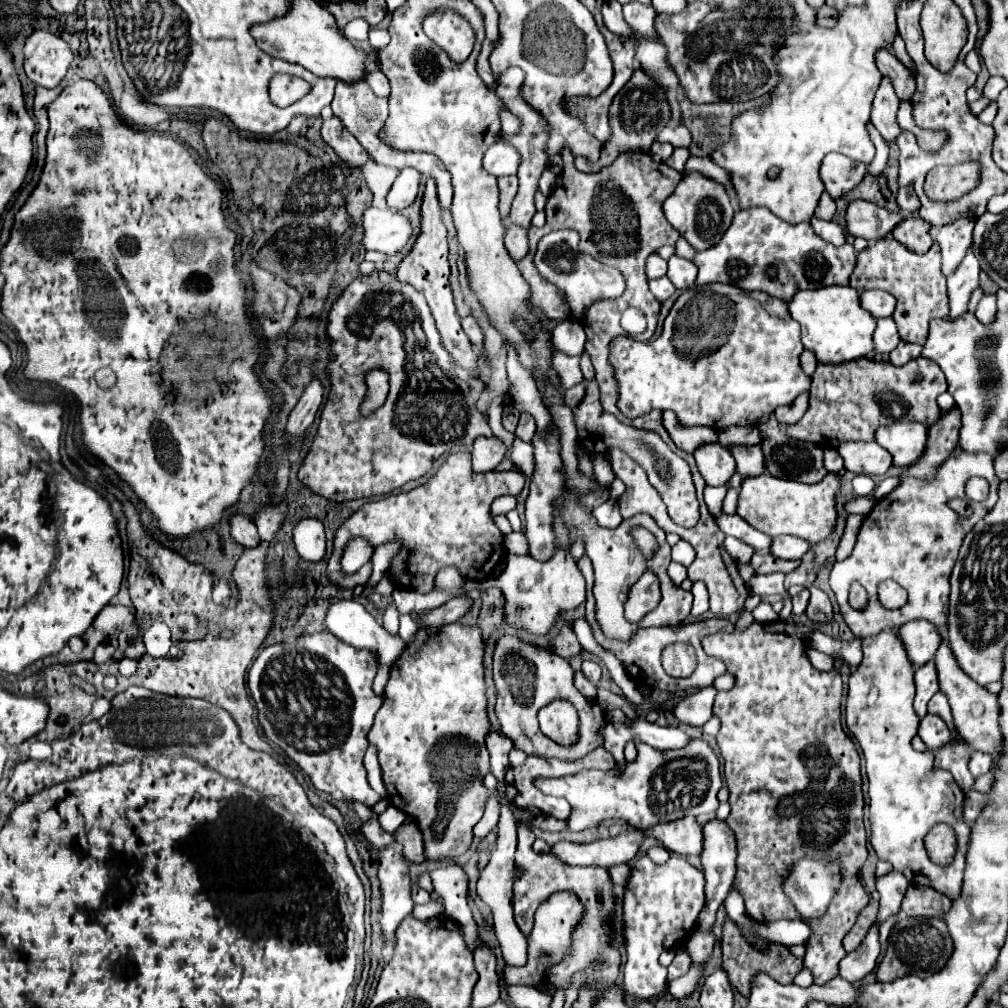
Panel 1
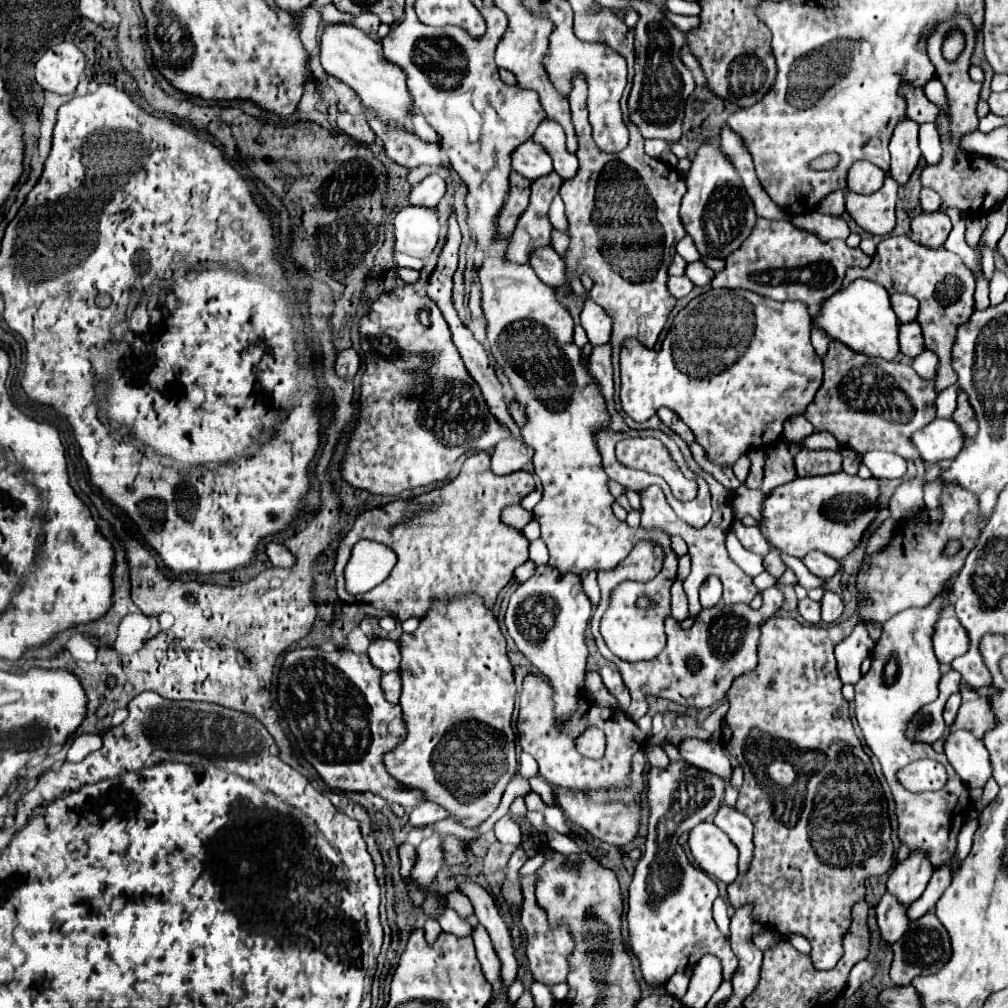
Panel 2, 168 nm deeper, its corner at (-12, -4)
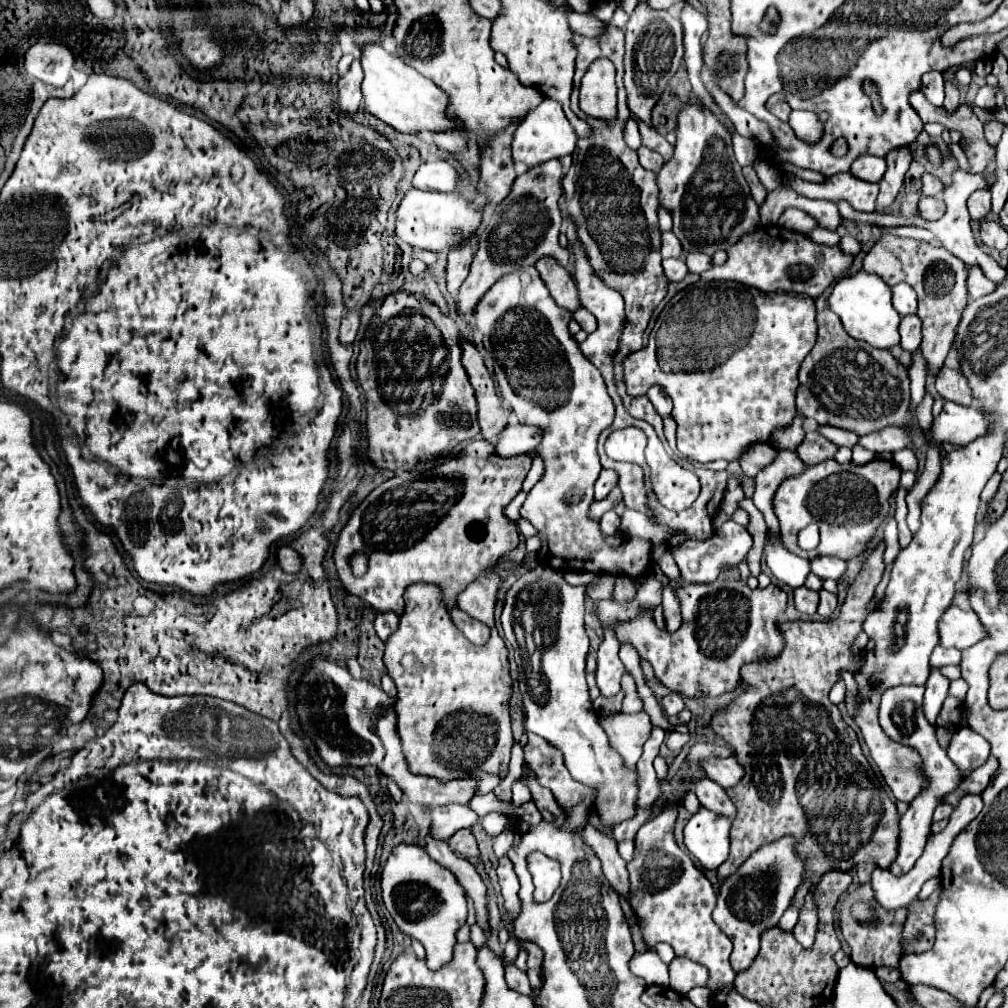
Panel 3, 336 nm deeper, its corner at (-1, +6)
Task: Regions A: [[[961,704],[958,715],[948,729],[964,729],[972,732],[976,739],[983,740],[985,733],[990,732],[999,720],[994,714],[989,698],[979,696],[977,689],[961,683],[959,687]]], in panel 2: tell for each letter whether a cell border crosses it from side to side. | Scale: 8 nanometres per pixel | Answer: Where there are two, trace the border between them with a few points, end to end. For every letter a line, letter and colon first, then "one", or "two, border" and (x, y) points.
A: one

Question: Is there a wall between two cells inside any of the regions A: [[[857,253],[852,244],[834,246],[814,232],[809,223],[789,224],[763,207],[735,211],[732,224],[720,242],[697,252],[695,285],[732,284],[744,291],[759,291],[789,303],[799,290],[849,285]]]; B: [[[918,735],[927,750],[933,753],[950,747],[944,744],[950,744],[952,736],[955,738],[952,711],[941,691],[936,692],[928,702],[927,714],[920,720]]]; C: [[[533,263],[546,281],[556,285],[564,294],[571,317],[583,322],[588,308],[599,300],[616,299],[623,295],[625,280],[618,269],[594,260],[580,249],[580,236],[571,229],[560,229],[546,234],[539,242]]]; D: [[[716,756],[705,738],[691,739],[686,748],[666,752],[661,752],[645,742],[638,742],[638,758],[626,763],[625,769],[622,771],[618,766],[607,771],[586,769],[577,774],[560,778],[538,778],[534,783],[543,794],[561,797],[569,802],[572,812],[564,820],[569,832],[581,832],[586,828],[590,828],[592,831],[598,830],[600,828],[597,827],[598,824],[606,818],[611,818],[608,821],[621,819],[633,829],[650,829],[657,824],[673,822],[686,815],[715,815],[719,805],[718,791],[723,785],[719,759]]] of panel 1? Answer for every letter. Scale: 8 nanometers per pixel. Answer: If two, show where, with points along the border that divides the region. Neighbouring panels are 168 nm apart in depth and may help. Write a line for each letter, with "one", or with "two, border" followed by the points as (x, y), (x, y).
A: one
B: two, border (927, 713), (935, 713), (952, 729)
C: one
D: one

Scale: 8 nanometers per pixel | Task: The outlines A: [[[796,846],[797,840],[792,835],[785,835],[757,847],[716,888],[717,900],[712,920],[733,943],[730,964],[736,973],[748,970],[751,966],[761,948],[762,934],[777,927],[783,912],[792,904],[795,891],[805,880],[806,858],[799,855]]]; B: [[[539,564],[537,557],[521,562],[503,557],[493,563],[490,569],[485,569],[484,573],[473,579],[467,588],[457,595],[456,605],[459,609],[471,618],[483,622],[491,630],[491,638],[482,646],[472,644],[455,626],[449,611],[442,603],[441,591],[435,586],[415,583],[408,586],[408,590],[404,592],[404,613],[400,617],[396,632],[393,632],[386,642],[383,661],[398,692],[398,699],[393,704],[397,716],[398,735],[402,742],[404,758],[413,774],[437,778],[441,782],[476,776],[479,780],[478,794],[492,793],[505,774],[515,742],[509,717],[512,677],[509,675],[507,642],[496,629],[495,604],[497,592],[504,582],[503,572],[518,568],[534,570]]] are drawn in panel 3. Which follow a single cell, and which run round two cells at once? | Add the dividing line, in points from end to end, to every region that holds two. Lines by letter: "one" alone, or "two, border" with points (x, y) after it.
A: one
B: one

